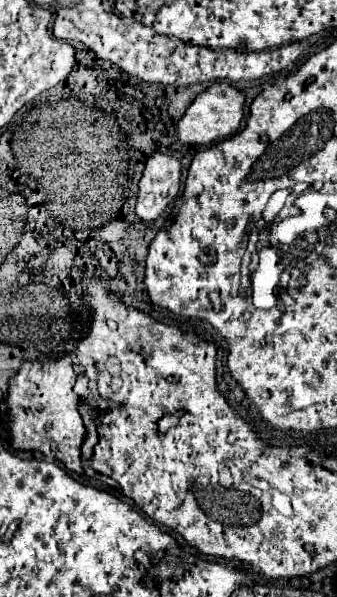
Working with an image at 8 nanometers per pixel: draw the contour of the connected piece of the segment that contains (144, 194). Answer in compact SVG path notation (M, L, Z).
M152 155L140 179L136 215L142 221L154 221L170 201L180 193L180 161L170 155Z

